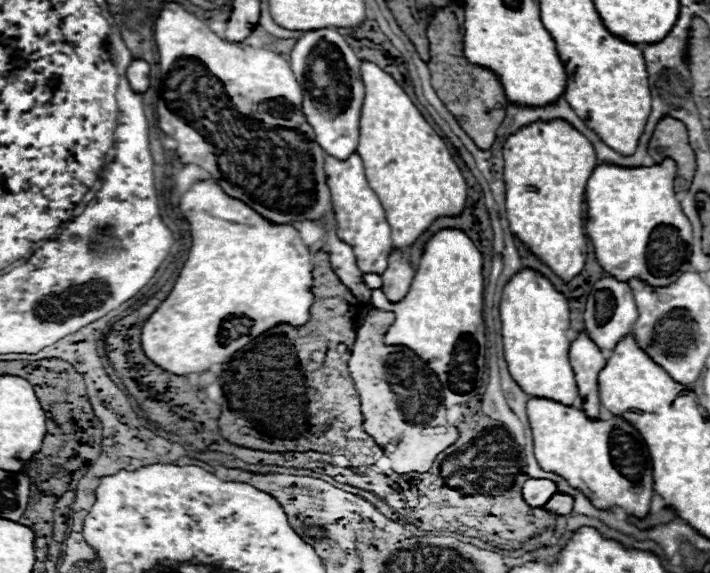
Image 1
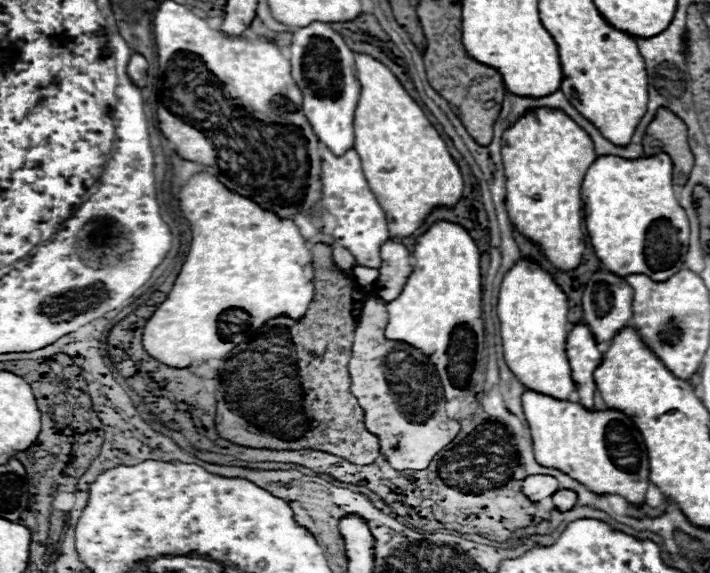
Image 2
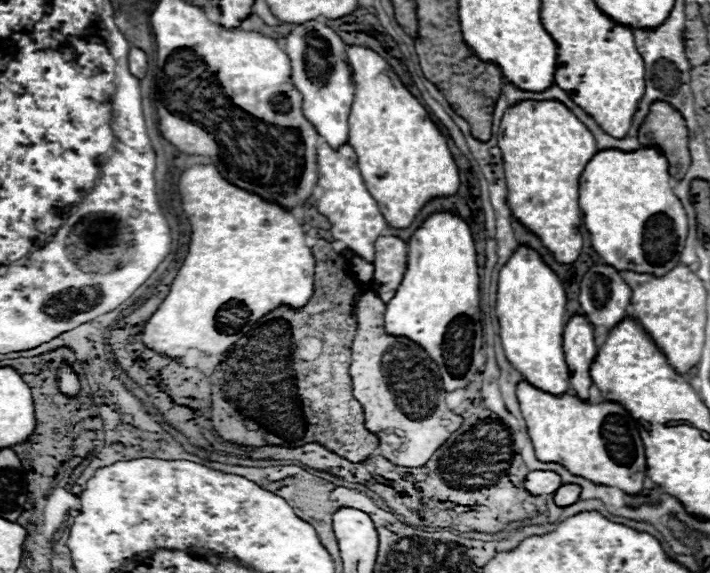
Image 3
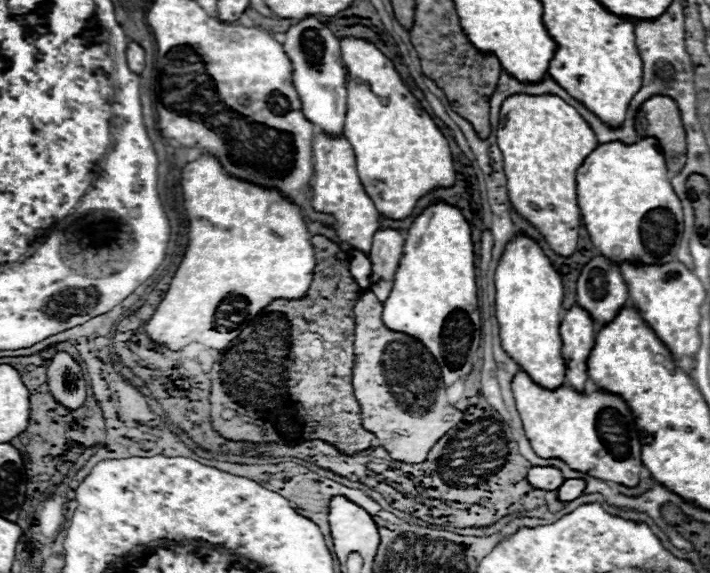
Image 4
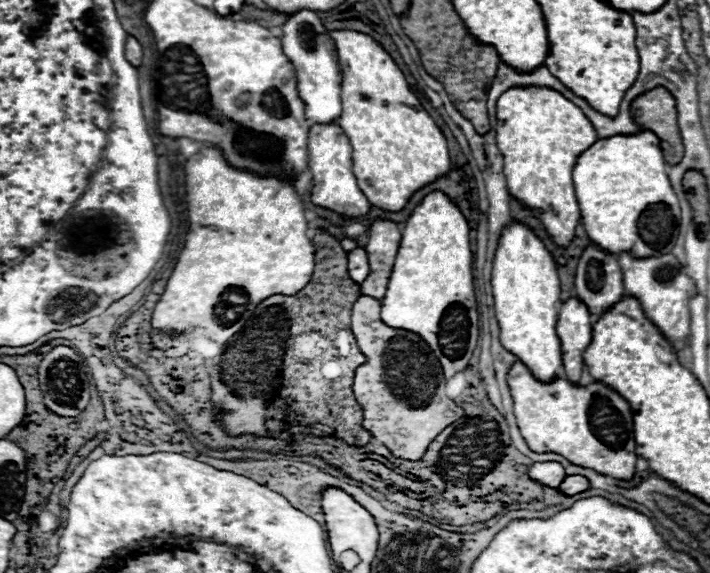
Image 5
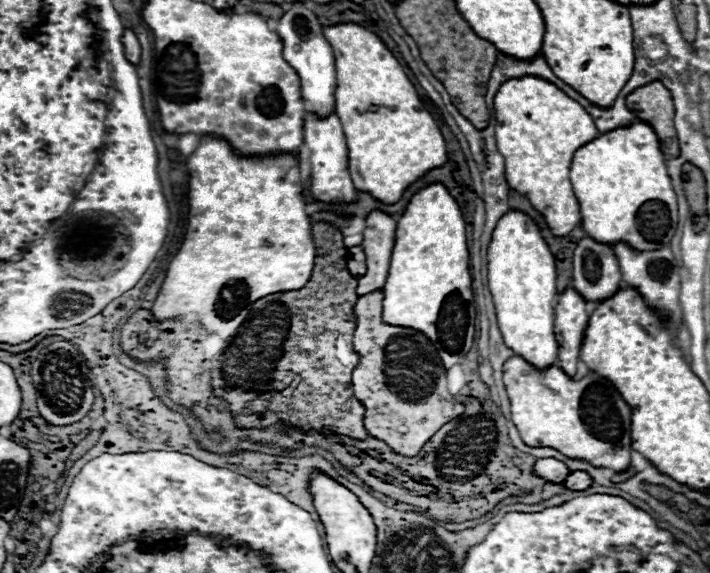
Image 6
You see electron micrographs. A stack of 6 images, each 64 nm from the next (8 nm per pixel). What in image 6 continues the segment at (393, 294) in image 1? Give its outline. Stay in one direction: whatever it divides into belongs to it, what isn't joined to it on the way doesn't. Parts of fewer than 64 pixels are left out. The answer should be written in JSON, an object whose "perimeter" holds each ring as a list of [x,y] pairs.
{"perimeter":[[[372,210],[366,216],[362,248],[366,252],[368,272],[362,278],[358,278],[356,294],[364,296],[384,286],[390,266],[390,254],[394,246],[394,230],[396,230],[396,220],[392,216],[380,210]]]}

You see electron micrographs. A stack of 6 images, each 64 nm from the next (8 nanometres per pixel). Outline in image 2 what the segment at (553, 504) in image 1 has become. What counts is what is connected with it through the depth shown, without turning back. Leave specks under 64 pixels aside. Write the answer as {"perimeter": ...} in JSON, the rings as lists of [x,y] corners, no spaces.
{"perimeter":[[[558,490],[556,494],[552,494],[552,500],[554,500],[554,506],[560,512],[564,512],[564,510],[570,510],[572,506],[576,506],[578,494],[574,490]]]}

